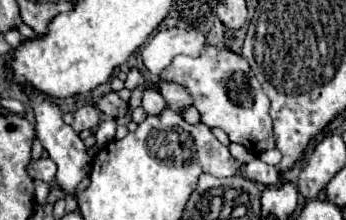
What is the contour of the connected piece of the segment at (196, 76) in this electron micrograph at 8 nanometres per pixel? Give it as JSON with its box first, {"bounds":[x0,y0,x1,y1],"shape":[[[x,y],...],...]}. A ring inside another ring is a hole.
{"bounds":[161,46,275,156],"shape":[[[209,46],[205,48],[205,56],[177,56],[161,80],[175,80],[189,88],[195,108],[201,114],[201,122],[223,130],[231,142],[243,144],[251,154],[257,156],[275,148],[269,98],[265,96],[259,80],[243,56],[231,50]]]}

